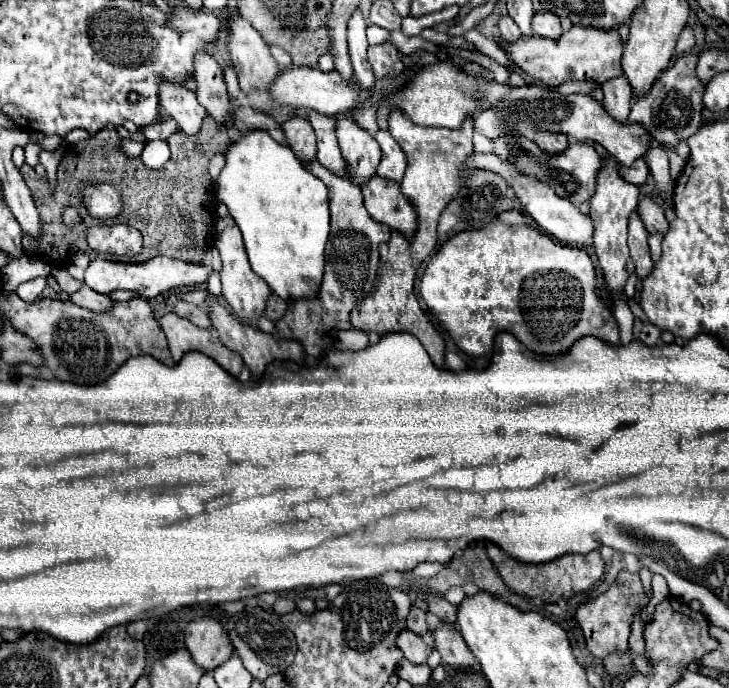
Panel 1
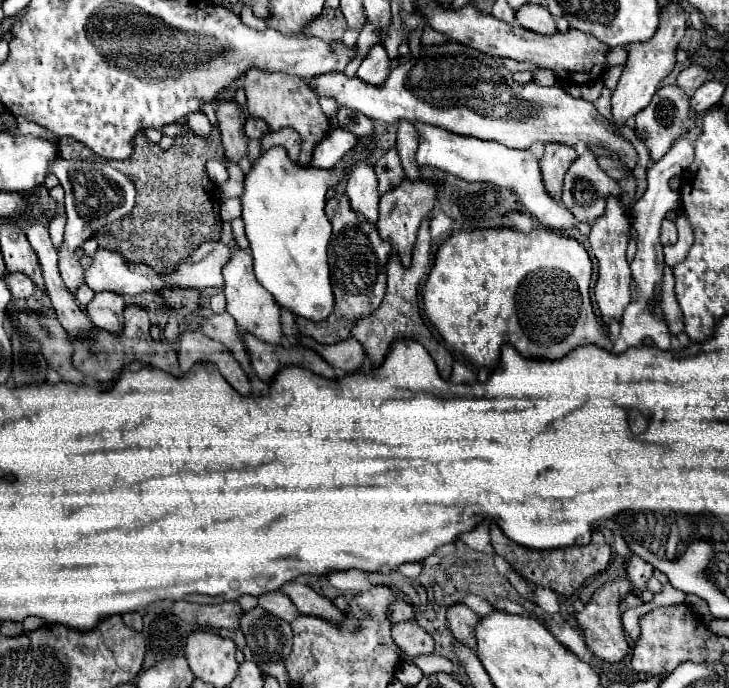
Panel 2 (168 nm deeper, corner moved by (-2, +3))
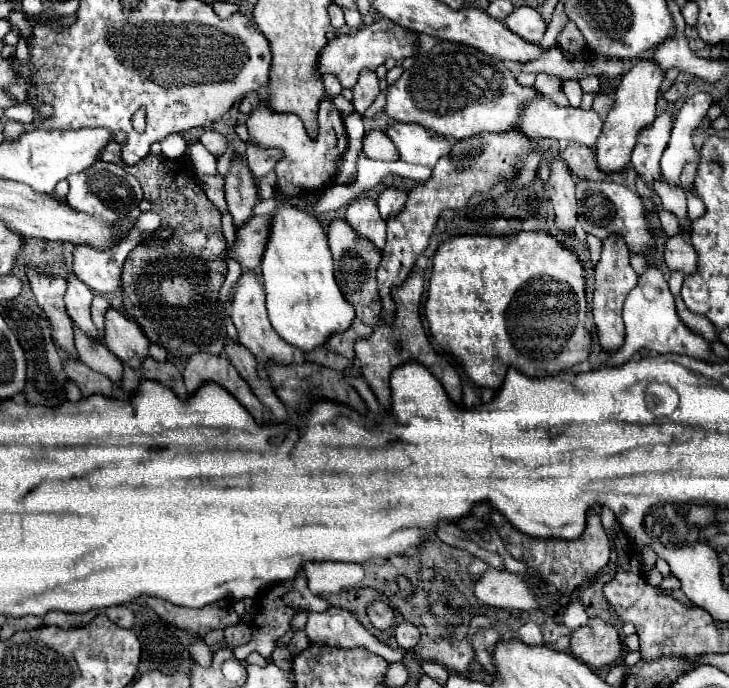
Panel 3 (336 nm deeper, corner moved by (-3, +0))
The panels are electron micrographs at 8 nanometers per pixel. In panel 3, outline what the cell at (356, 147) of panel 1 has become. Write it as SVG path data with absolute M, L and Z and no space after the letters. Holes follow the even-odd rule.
M368 195L354 199L348 205L346 221L352 225L352 229L358 235L374 241L374 245L382 249L382 245L386 241L386 221L380 217L378 205L374 199L370 199Z

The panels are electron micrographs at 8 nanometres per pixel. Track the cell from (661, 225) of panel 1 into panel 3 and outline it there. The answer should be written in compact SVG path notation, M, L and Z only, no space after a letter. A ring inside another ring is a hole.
M678 233L678 235L672 235L666 239L666 251L664 251L664 259L666 259L666 265L674 271L682 271L684 275L692 273L694 271L694 265L696 265L696 253L694 253L694 247L686 243L684 235Z

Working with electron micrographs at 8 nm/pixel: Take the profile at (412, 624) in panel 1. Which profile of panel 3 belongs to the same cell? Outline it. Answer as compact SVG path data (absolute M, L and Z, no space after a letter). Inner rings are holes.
M376 601L368 607L368 617L370 623L378 629L378 631L390 631L396 623L396 611L392 607L388 607L384 601Z

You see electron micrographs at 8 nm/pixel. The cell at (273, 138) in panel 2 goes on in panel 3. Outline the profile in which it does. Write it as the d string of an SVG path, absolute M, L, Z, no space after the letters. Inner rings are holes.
M248 143L248 149L246 149L246 161L248 161L248 167L254 173L254 177L264 177L266 173L270 173L282 157L284 157L282 151L274 149L274 147L262 149L260 145Z

